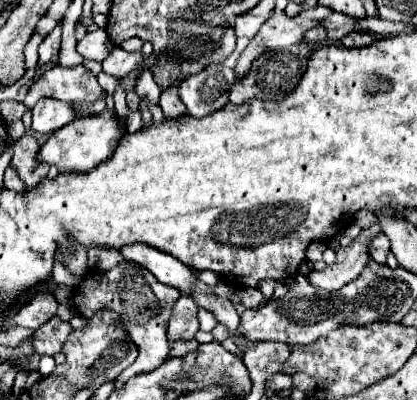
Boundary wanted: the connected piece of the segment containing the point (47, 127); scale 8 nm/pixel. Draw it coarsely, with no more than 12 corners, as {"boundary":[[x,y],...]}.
{"boundary":[[41,98],[33,130],[51,134],[75,120],[71,104]]}

